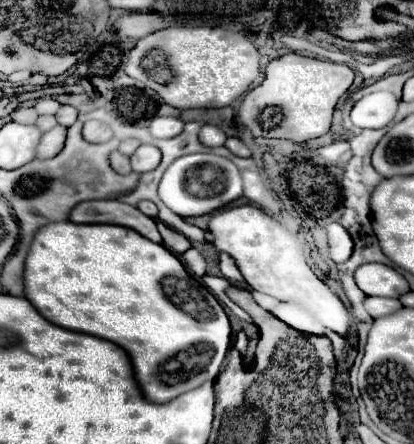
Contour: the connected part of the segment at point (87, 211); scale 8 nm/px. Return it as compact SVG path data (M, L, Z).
M119 200L81 202L73 208L69 220L77 224L119 224L139 232L153 242L161 242L161 234L155 226L155 220L141 214L141 210L137 210L135 206L129 206Z

